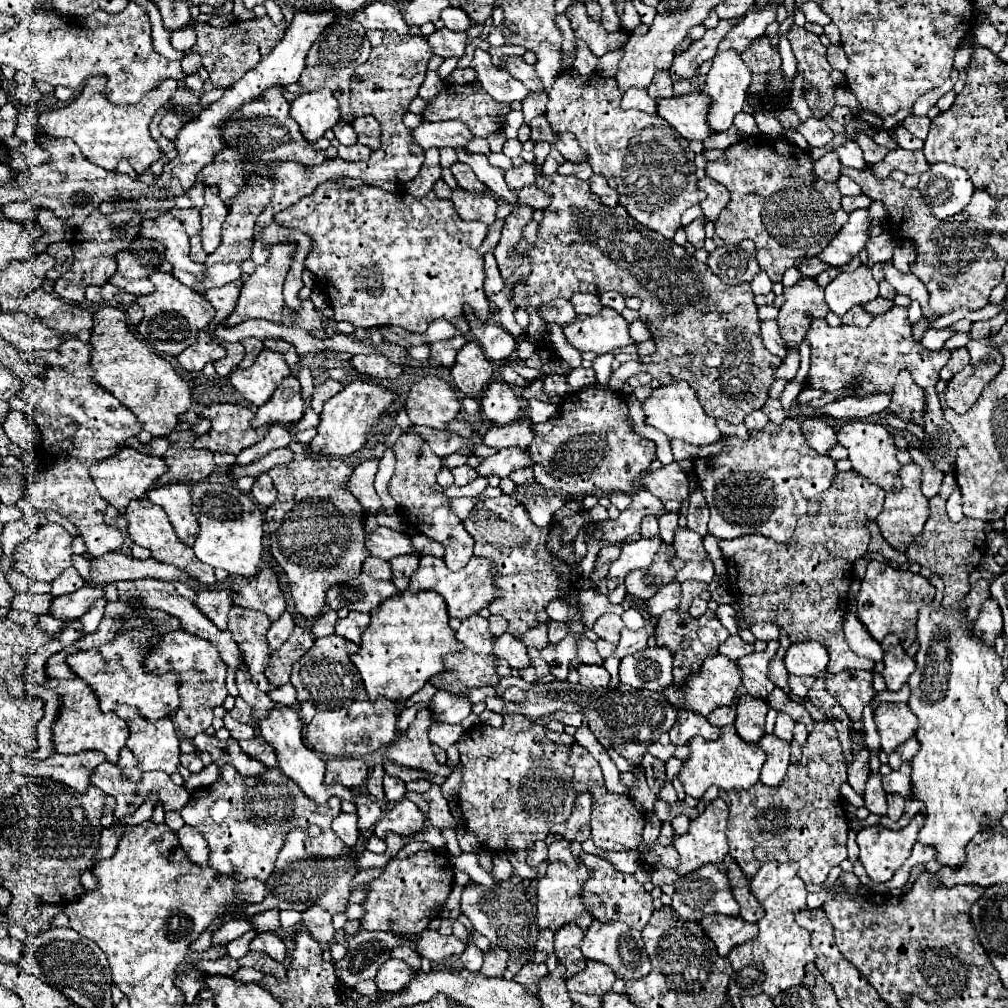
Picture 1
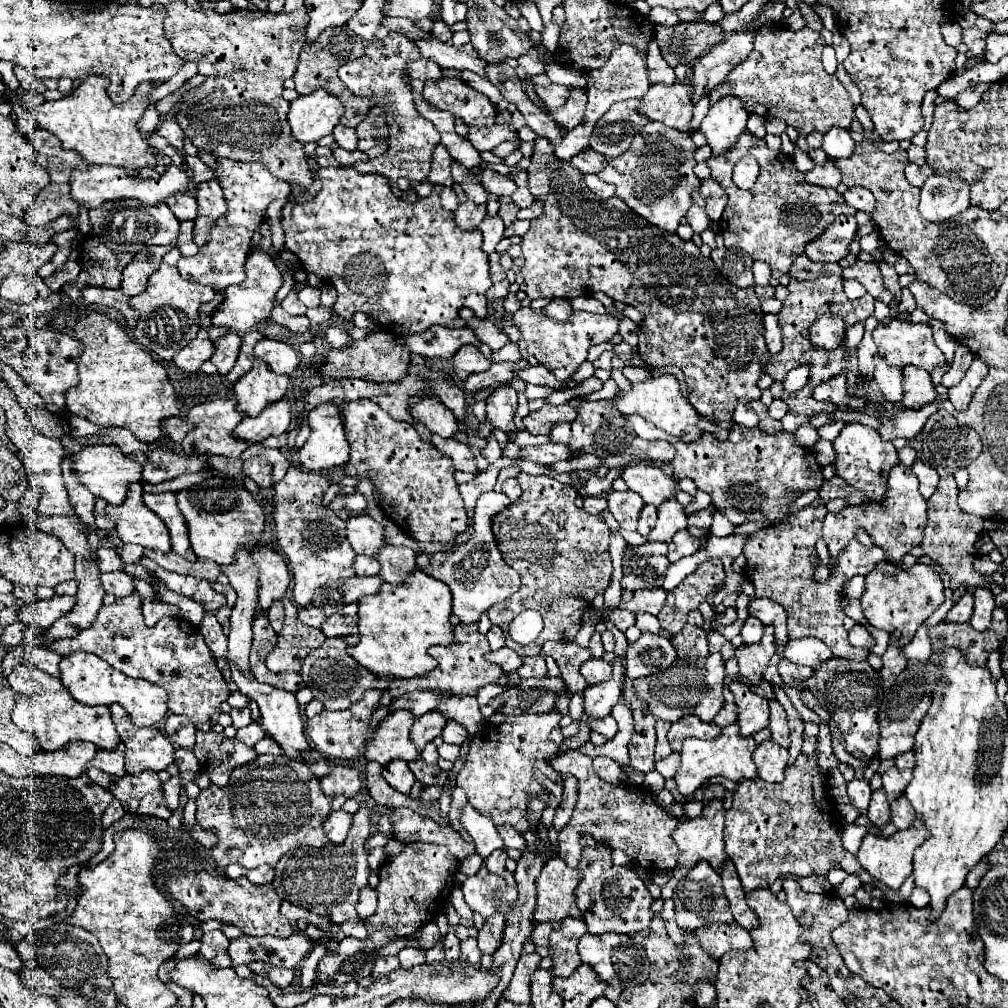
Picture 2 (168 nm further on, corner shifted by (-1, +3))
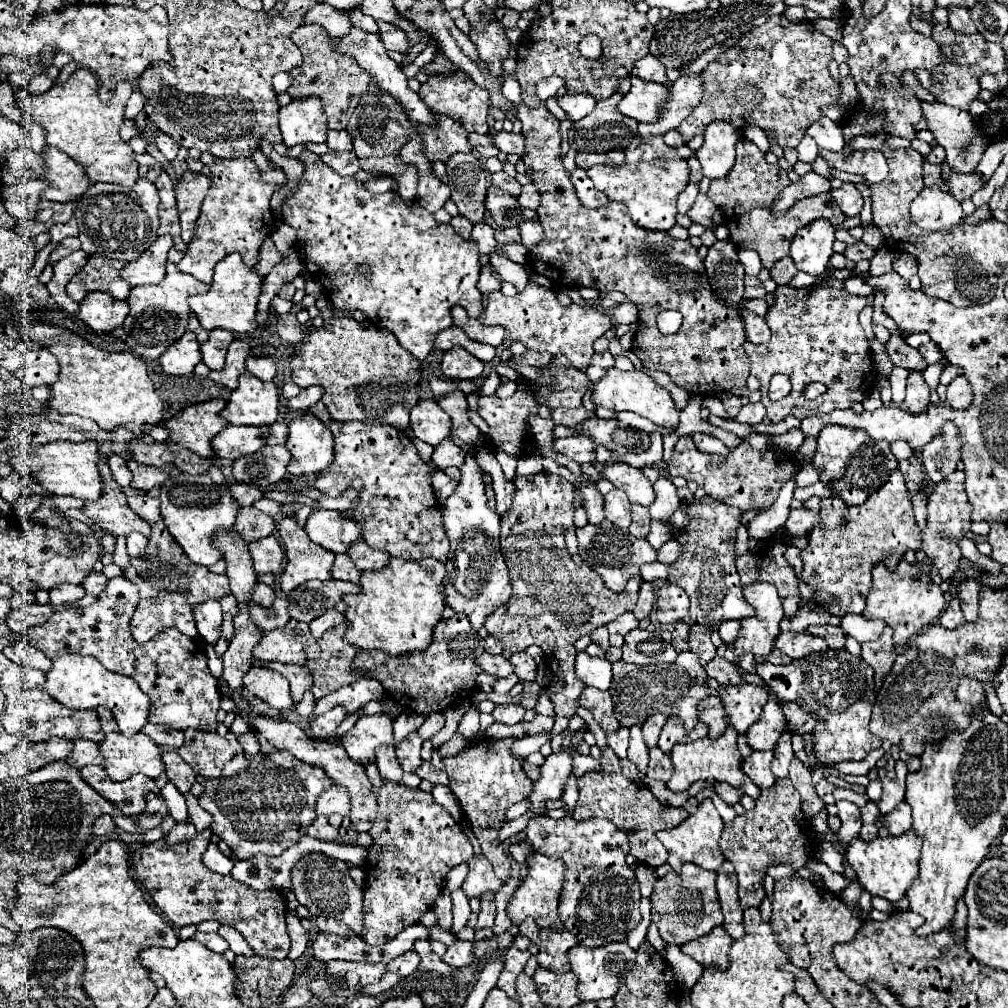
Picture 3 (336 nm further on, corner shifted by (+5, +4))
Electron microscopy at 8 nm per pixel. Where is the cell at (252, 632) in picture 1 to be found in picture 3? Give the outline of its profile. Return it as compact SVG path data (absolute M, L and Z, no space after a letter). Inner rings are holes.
M253 659L253 665L257 665L257 663L261 663L263 667L269 667L269 669L281 673L281 675L285 675L285 679L291 683L291 697L293 697L295 703L299 703L301 697L303 697L303 693L309 691L311 685L313 685L313 677L311 677L311 673L309 673L307 667L297 667L297 665L291 665L291 667L289 665L269 665L265 661Z

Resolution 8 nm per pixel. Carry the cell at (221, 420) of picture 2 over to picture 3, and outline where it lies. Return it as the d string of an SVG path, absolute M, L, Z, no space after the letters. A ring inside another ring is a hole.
M211 399L179 411L165 423L165 427L171 431L169 441L187 447L199 457L217 459L211 447L211 437L215 437L229 425L221 417L221 409L225 405L227 403L223 399Z

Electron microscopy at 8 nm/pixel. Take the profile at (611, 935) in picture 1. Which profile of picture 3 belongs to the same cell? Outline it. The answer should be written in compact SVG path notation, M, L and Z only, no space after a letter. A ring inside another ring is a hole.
M627 941L601 945L597 949L585 949L585 945L575 945L573 949L569 949L569 963L571 963L571 971L575 971L579 977L579 987L577 987L579 997L583 1001L601 1001L613 997L619 989L619 979L625 977L629 969L633 969L635 949L631 949Z

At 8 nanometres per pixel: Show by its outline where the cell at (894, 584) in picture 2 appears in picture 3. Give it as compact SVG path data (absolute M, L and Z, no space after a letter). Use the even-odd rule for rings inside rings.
M899 561L897 571L889 571L883 563L873 569L873 587L867 595L863 615L867 619L883 619L895 631L895 645L905 645L911 635L919 633L925 625L933 623L943 611L945 599L939 585L935 585L921 569Z

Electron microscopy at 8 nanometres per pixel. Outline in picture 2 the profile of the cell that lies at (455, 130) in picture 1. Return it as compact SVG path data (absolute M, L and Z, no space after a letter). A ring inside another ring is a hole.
M487 126L487 128L469 128L469 142L479 150L493 150L501 142L519 140L517 130L511 126Z

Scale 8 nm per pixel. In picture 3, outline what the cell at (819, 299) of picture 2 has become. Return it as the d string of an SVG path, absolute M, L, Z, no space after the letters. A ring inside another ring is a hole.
M779 285L775 289L775 303L769 307L765 317L773 333L771 341L765 345L743 345L751 361L751 373L761 381L761 403L767 407L767 417L773 423L779 423L787 415L805 419L809 415L831 413L835 409L851 409L853 403L863 401L863 397L873 387L875 375L871 369L869 343L857 315L872 304L873 298L851 295L845 289L835 289L829 285L811 285L803 289ZM775 373L789 375L793 389L785 399L771 403L767 389L769 379ZM813 381L823 381L827 385L823 399L809 401L803 395L803 389Z

